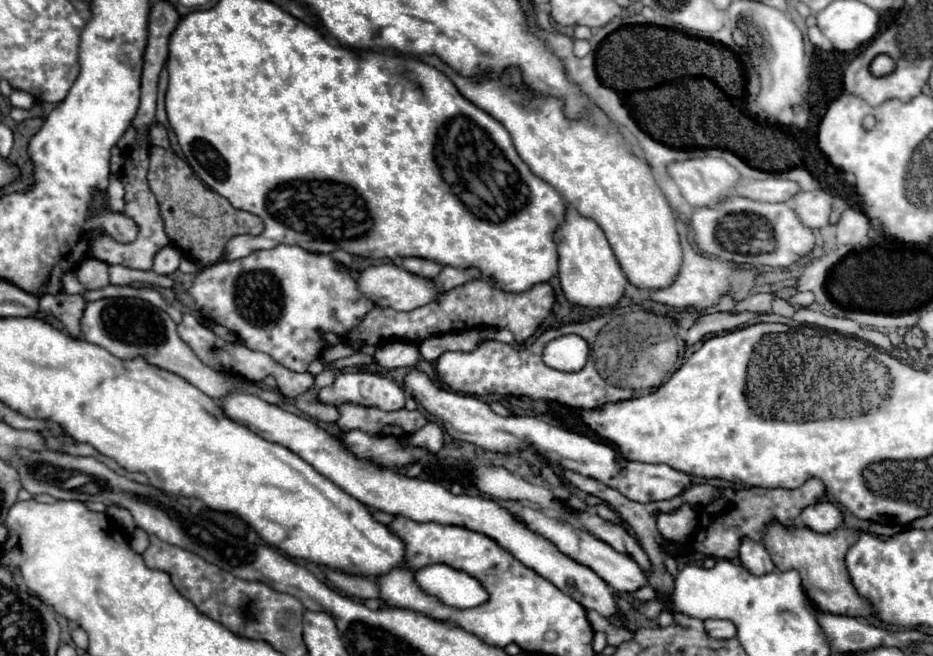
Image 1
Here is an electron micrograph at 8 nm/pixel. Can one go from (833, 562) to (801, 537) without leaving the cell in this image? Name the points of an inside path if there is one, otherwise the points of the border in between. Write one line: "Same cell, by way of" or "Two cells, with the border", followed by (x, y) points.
Same cell, by way of (830, 554)

